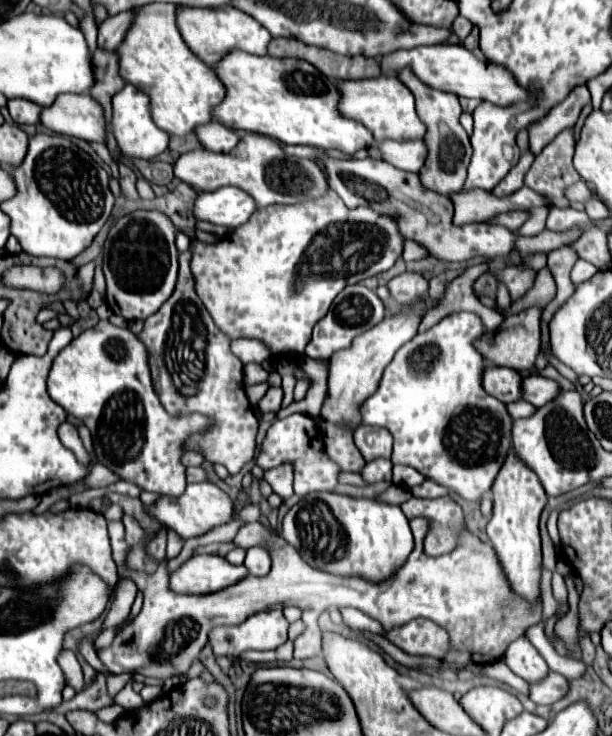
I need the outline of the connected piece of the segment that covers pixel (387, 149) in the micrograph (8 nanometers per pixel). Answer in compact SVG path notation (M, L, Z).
M384 139L378 141L374 147L378 149L384 161L402 171L412 171L412 173L418 173L428 157L428 145L424 139L410 139L410 141Z

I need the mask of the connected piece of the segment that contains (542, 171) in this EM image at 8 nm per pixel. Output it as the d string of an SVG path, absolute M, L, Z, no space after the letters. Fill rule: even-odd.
M564 129L552 143L544 147L540 155L536 155L530 171L526 173L524 185L542 193L554 207L566 209L570 207L564 191L580 181L580 175L572 167L574 155L574 129Z

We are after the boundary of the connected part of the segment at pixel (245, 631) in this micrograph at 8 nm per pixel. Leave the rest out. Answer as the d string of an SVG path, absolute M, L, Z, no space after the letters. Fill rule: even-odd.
M272 609L260 611L240 625L212 629L210 645L214 649L214 655L218 657L222 655L238 657L250 649L258 651L276 649L286 641L286 633L288 621L282 615L282 609Z

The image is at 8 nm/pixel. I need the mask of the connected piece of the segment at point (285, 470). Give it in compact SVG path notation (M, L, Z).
M282 465L280 469L270 469L268 473L264 473L264 479L270 483L272 491L278 493L282 499L288 499L294 495L294 491L292 491L292 467L290 465Z

